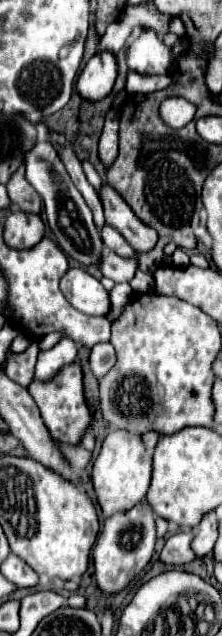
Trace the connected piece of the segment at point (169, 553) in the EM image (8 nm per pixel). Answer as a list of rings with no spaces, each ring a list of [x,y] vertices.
[[[177,533],[167,539],[163,551],[161,551],[161,561],[167,565],[185,565],[195,559],[195,553],[191,549],[191,533]]]

